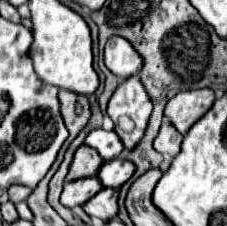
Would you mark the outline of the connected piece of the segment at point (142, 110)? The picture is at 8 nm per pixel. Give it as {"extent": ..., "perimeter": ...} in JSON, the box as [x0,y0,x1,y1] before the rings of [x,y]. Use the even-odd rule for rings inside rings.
{"extent":[108,76,152,150],"perimeter":[[[138,76],[126,78],[124,82],[118,84],[116,92],[112,94],[112,98],[108,102],[108,116],[114,120],[116,132],[118,132],[126,150],[132,150],[136,146],[136,142],[144,136],[150,112],[152,112],[152,102],[150,102],[148,92],[142,86]],[[120,116],[130,116],[134,120],[134,130],[132,132],[124,132],[118,126]]]}

